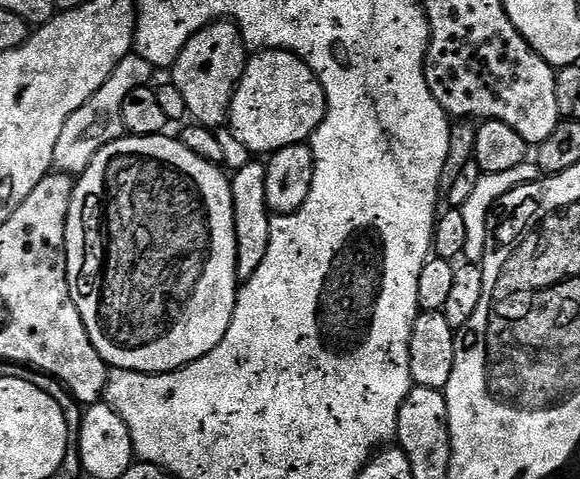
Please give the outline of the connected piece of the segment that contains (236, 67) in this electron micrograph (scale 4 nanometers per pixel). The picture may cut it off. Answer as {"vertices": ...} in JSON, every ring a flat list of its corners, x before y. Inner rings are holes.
{"vertices":[[215,20,196,32,184,44,180,56,172,67,172,85,180,88,184,96,187,115,197,125,211,128,225,127,230,116,230,105,234,99,234,89,246,71,248,47,242,41,242,34,229,20]]}

